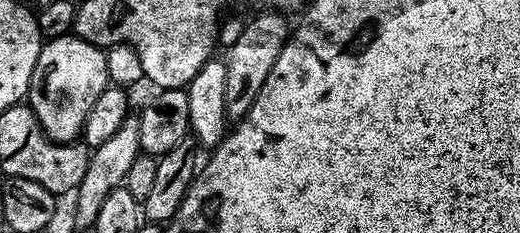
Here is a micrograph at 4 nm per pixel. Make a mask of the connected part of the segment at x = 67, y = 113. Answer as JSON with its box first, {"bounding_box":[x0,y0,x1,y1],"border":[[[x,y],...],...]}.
{"bounding_box":[28,36,110,142],"border":[[[77,36],[52,38],[43,45],[32,72],[28,105],[39,126],[54,142],[73,142],[86,127],[92,104],[100,100],[110,77],[103,47],[94,46]]]}

